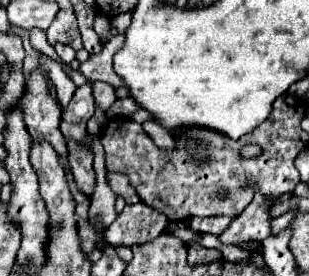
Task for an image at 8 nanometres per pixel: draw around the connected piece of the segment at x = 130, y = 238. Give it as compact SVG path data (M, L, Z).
M133 204L125 206L123 214L117 216L117 220L103 230L103 238L97 238L97 248L103 250L103 246L139 246L153 238L157 238L165 228L169 220L163 214L157 214L157 210L145 206L145 204Z

